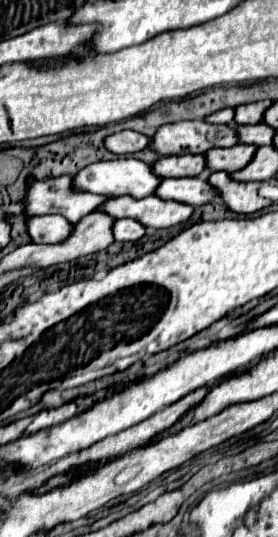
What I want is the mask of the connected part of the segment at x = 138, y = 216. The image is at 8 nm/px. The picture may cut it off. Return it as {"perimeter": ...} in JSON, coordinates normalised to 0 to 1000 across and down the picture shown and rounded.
{"perimeter":[[[464,363],[392,371],[356,393],[406,400],[414,408],[471,404],[522,423],[550,426],[601,426],[622,419],[651,419],[680,412],[694,400],[694,385],[637,374],[586,374],[565,363],[536,363],[514,371],[486,371]]]}

